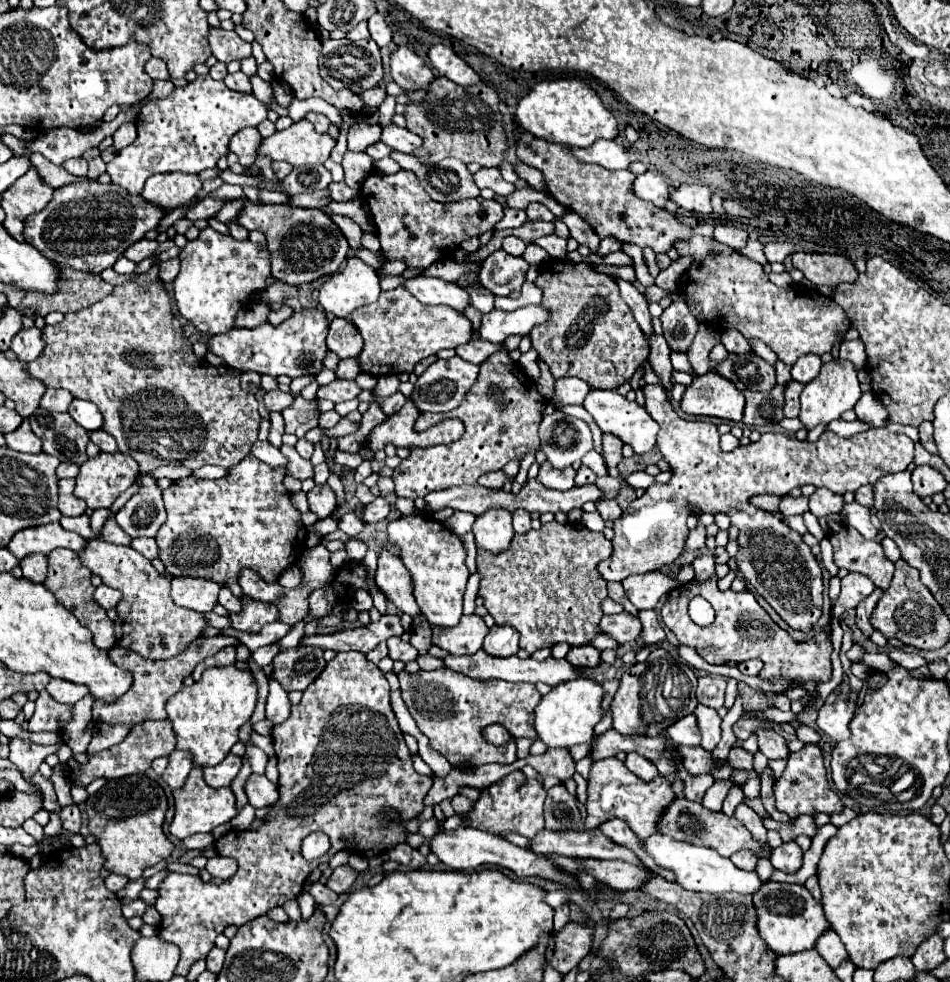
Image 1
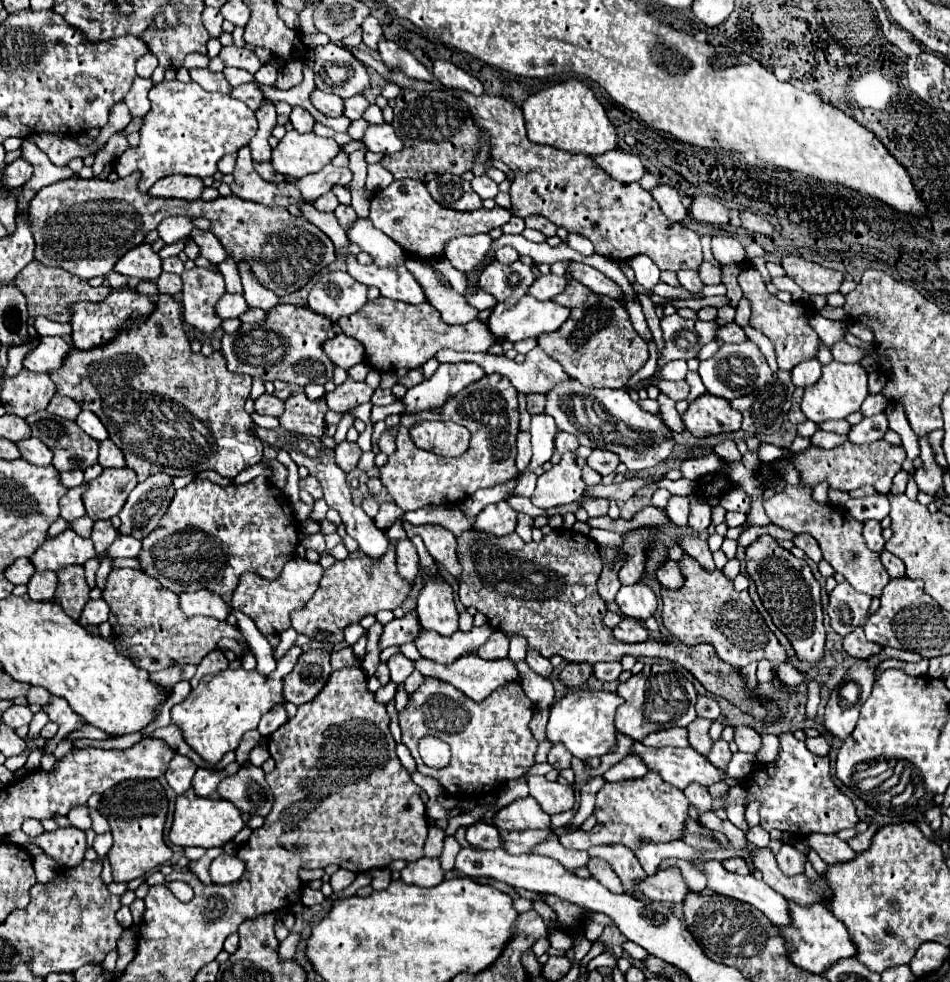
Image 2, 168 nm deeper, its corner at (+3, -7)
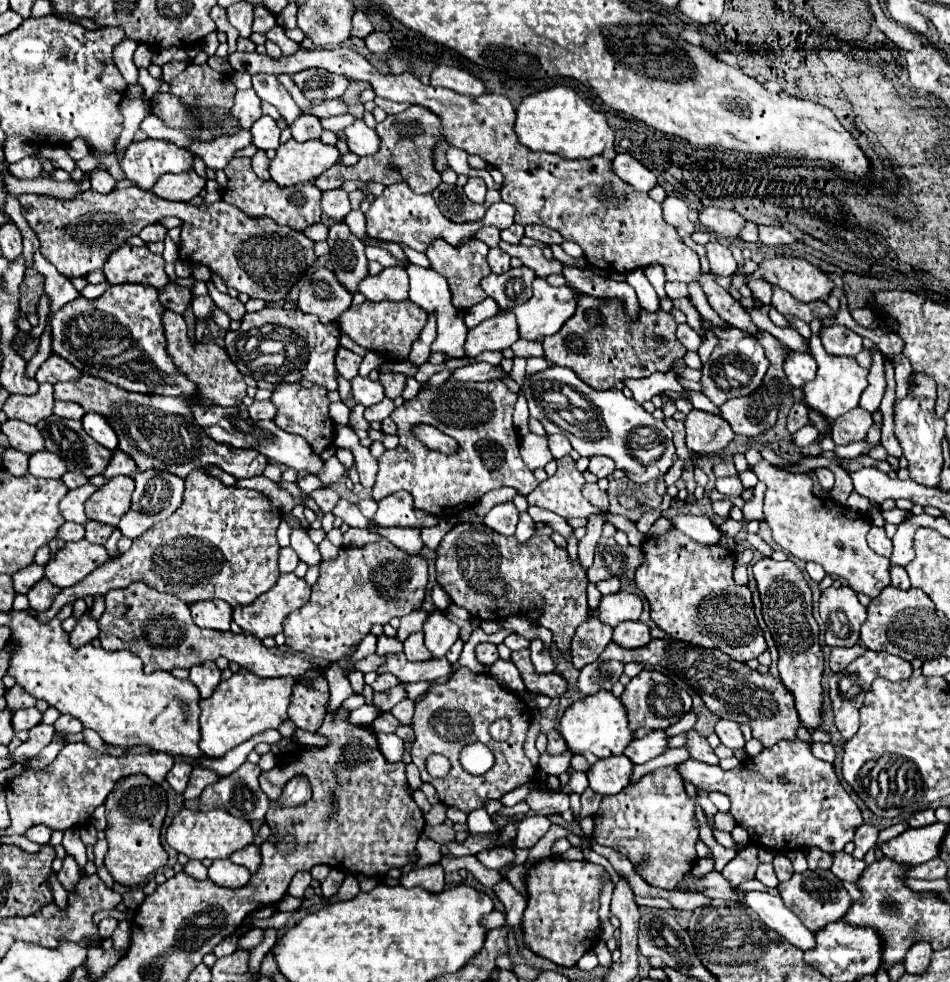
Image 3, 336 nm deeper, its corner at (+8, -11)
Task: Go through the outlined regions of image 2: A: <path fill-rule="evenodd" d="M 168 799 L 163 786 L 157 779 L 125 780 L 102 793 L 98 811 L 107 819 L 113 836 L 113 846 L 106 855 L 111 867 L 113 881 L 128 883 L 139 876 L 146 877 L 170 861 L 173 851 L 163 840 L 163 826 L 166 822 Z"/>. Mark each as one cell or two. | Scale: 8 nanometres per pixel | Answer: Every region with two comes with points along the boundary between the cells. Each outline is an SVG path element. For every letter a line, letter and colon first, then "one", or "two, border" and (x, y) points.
A: one

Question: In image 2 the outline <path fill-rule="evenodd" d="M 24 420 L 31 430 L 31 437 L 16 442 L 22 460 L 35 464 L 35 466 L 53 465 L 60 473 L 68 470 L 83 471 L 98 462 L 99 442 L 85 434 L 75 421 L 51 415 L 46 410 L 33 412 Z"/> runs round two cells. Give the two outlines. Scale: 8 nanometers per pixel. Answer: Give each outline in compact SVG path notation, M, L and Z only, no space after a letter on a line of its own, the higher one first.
M46 410L33 412L27 418L24 418L28 428L31 430L31 437L38 438L43 442L52 453L52 465L61 473L61 471L80 470L83 471L88 466L93 466L98 462L98 444L97 440L90 438L79 426L72 420L66 420L59 416L51 415Z
M30 437L18 440L16 446L19 449L20 457L35 466L52 465L52 453L38 438Z

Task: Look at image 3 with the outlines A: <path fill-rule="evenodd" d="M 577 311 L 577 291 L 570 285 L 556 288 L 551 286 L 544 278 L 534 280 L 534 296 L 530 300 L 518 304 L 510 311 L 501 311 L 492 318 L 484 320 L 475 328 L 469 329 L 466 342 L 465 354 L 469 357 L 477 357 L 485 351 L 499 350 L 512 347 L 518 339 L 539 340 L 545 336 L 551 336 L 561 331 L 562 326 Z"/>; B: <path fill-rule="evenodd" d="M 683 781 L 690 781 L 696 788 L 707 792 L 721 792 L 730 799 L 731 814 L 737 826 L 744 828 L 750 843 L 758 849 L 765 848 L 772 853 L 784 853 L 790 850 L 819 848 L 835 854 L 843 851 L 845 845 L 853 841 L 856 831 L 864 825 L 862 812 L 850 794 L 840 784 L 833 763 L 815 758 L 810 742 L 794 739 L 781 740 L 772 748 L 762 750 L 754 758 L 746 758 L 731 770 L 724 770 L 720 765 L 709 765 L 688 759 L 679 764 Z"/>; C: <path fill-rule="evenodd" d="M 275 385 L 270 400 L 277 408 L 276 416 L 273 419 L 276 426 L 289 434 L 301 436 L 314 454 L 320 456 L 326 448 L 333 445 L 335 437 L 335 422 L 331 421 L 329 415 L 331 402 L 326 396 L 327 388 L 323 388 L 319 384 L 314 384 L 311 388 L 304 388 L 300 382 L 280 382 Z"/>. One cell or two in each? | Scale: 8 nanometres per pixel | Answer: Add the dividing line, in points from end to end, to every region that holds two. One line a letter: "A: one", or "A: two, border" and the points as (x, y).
A: two, border (508, 311), (511, 311), (515, 316), (521, 338)
B: one
C: one

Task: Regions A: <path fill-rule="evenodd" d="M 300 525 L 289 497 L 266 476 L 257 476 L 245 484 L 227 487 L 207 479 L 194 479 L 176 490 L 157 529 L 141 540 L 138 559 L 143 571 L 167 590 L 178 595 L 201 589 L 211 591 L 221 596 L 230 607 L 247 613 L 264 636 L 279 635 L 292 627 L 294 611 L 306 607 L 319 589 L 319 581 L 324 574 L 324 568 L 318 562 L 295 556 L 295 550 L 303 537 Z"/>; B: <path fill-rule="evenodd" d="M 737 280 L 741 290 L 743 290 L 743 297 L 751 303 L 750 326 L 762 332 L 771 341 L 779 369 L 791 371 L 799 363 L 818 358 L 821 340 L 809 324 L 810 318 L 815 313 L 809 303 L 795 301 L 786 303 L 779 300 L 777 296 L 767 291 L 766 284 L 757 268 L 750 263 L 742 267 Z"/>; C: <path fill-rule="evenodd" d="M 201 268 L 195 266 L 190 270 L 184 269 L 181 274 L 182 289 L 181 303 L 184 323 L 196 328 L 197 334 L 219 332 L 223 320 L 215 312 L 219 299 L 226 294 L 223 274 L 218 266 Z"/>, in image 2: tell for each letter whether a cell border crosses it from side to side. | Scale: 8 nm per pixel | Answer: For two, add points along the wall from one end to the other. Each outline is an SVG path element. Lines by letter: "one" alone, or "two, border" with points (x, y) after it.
A: two, border (295, 557), (282, 567), (274, 579), (245, 571), (238, 578), (230, 604)
B: one
C: one

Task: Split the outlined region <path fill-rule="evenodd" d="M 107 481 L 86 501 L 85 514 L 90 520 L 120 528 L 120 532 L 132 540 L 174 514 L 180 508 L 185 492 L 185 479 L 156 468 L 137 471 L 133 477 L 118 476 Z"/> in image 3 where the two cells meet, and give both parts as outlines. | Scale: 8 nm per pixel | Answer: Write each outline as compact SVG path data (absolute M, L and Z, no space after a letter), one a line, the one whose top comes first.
M168 470L137 471L133 475L135 490L132 494L131 508L122 516L117 527L126 538L135 540L155 524L163 522L180 508L185 492L185 479L179 478Z
M118 476L107 481L108 482L100 487L97 492L94 492L94 495L90 496L89 500L86 501L85 514L90 520L117 527L122 516L131 508L135 482L131 476Z

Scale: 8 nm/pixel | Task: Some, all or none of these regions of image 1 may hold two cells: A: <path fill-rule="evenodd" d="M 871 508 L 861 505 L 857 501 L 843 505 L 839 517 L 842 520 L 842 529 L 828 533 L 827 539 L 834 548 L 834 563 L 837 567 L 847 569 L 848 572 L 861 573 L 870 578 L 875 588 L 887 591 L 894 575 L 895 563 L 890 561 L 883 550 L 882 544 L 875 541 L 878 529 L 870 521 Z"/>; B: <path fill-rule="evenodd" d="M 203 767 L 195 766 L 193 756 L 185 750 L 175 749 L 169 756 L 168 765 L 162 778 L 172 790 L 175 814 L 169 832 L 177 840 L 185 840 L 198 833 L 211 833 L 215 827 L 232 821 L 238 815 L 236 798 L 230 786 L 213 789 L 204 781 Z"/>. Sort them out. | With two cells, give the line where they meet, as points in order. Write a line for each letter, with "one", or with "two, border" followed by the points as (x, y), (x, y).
A: two, border (842, 522), (850, 524), (865, 538), (873, 540)
B: two, border (194, 765), (187, 774), (185, 781), (173, 790)

